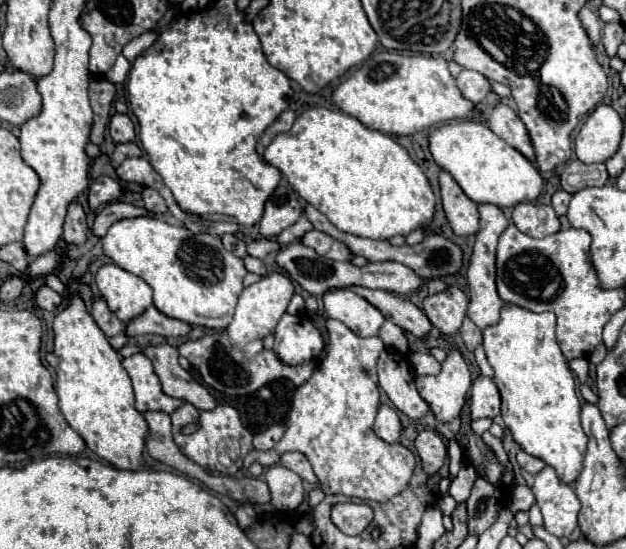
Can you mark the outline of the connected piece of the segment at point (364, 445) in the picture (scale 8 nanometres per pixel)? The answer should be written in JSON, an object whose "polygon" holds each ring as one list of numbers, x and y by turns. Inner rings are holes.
{"polygon":[[332,318,326,320,326,330,326,358,316,366,312,378,294,392,284,436,266,452,252,450,244,458,244,468,254,462,274,466,284,452,296,450,310,460,324,494,388,502,408,486,416,461,408,448,400,443,385,443,372,432,374,416,380,406,376,360,384,344,378,336,360,338]]}

